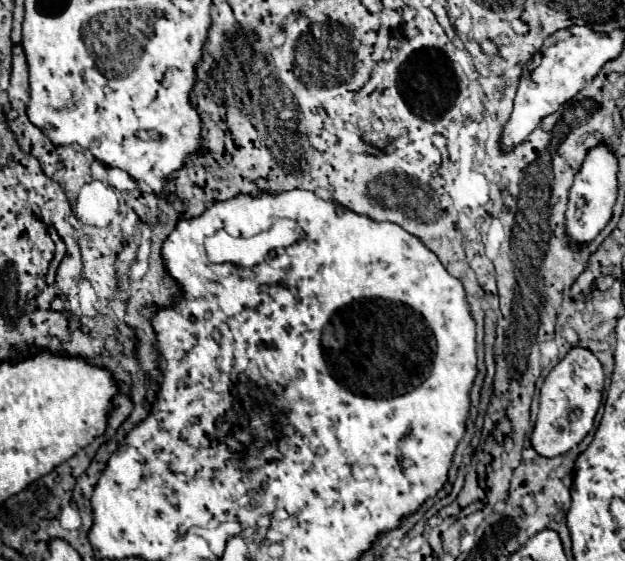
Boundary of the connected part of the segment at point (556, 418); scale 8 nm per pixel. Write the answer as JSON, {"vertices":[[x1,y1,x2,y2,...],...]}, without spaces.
{"vertices":[[584,347,570,349,570,353,550,371,540,389,540,413,530,437,532,447,544,457,556,457,576,447,594,425,602,401,602,389,604,371,598,357]]}

